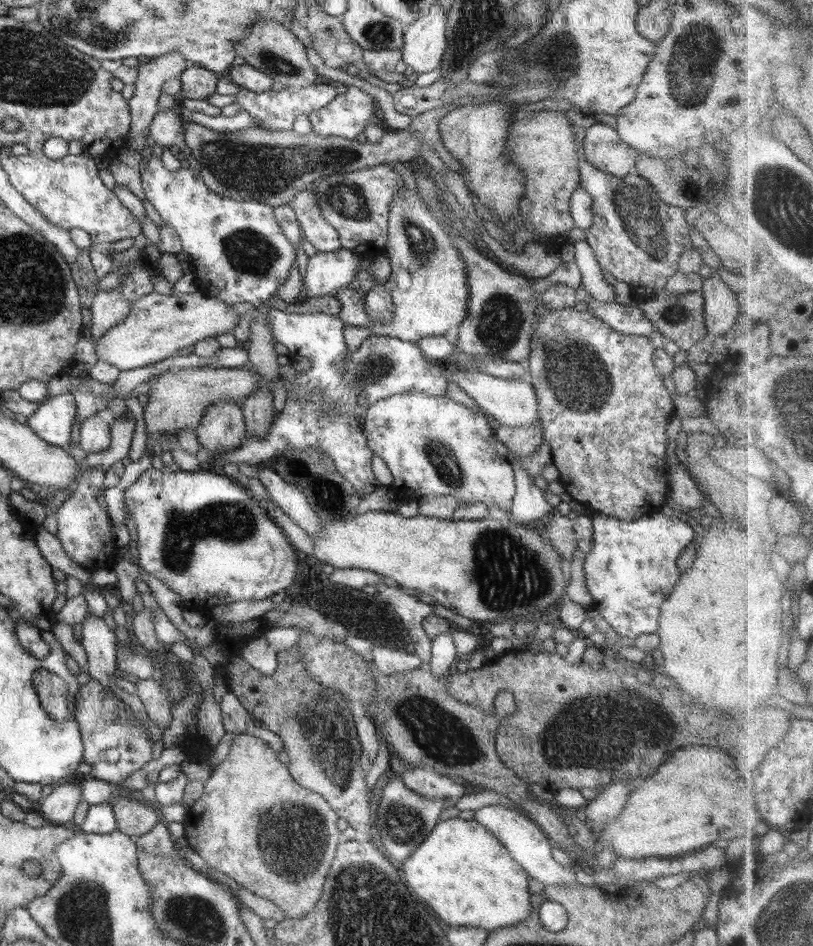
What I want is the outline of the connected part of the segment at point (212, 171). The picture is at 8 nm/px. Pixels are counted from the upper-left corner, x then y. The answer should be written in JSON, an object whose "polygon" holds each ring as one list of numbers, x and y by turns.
{"polygon":[[446,103,412,117,408,130,396,129,396,132,388,132,375,144,341,137,324,137,313,132,301,136,292,129,273,132,260,127,248,127,236,132,218,132,188,120,178,110,176,114,180,114,182,118,186,147,192,149,203,181,212,192,224,198,237,201,255,200,275,208,288,204,292,196,320,177,342,171,347,173,367,169,384,162,405,164,412,161,419,156,421,144,433,146,446,166,458,168,458,160,443,146,439,134,440,119,456,106,454,103]]}

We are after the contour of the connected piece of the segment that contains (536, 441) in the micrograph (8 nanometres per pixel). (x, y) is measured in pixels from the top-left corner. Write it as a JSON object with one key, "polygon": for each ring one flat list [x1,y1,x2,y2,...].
{"polygon":[[541,424,534,426,504,426,498,425,495,434,503,442,511,454,520,454,520,457,530,456,543,443,543,428]]}

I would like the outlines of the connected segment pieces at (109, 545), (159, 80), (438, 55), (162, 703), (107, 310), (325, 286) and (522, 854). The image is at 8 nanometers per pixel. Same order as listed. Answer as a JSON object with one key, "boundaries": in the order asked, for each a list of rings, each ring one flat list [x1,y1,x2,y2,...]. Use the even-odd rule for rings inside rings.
{"boundaries":[[[88,471,77,484,78,488,58,508,56,536,68,557,84,569,92,572,100,568,113,569,120,558,120,548,112,535,110,518,97,500,96,493,102,487,102,480,96,472]],[[179,53,156,56,156,58,150,58,140,63,140,66,137,68,138,78,134,83,136,90,132,98,127,100,129,109,131,110,132,120,130,120,131,132,124,148,127,148,127,150,135,150,135,152,139,152,139,154,142,152,144,146,147,145,144,135,149,134,150,130,148,130,148,127,150,126,150,121,152,121,152,118,154,118,160,110,158,108,158,98,162,94,161,90,163,89,163,85,169,79,179,78,182,72,196,66,198,66,196,63,185,60,184,56]],[[438,2,403,32,401,60,418,75,439,69,447,48,447,13]],[[157,678,148,680,139,679,135,682,138,698,144,704,144,709,150,720,164,730,171,723,171,711,174,702,168,699,168,695,162,691,162,685]],[[118,288,108,291,98,291,92,301,90,310,93,312,93,326,87,334,96,341,114,325,120,324,131,311,131,303,124,298]],[[340,248,334,252,320,252,309,257,304,272,304,294,309,298,334,295,348,287,356,276,362,256]],[[484,806,480,810,474,810,474,820,477,820,484,828,492,830,492,834,506,846,512,860,516,860,526,872,529,878,536,878,545,886,562,886,578,883,574,869,563,866,552,857,554,844,548,835,528,817,516,812,515,809,506,806]]]}

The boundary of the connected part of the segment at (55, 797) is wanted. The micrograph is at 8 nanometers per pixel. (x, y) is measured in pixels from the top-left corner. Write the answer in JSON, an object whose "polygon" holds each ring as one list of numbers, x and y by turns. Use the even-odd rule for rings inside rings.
{"polygon":[[74,780,52,786,51,794,42,797,35,809,52,825,68,825,76,808,83,802,82,790]]}

